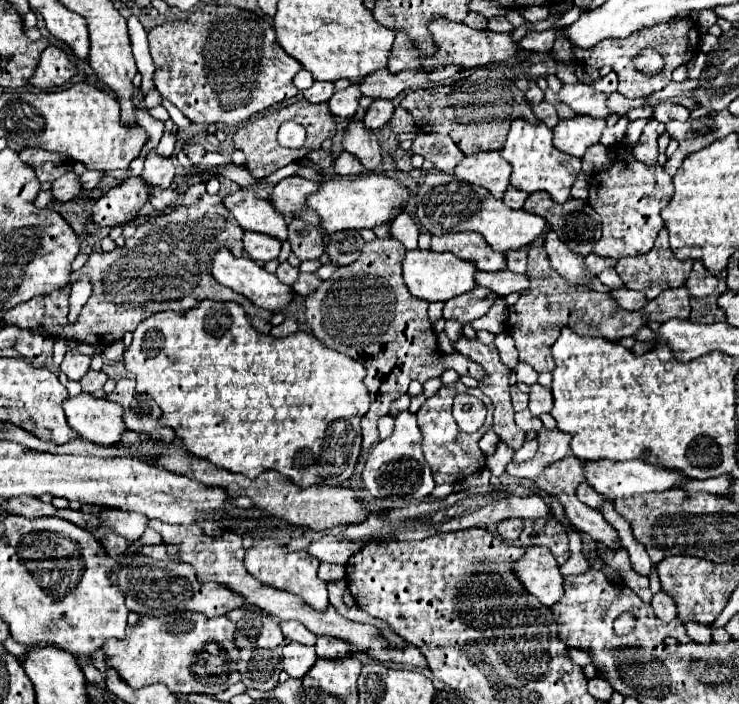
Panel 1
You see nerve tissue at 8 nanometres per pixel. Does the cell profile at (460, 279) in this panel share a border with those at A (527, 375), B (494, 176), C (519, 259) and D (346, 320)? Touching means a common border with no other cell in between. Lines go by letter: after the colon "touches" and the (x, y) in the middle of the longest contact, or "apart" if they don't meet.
A: apart
B: apart
C: apart
D: touches (406, 285)

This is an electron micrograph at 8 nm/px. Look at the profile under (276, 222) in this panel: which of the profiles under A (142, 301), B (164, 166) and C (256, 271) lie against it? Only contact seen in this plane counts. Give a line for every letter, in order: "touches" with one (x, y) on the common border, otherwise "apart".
A: touches (232, 215)
B: apart
C: apart

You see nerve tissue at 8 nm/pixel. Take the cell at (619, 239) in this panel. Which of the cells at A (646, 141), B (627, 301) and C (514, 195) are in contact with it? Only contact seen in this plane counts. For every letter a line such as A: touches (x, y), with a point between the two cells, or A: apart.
A: touches (638, 159)
B: apart
C: apart

